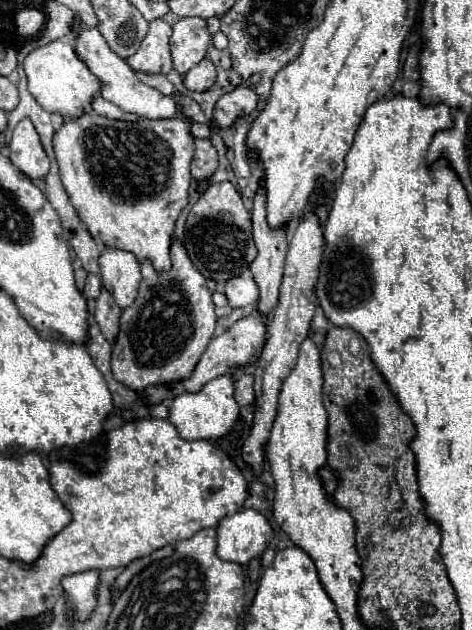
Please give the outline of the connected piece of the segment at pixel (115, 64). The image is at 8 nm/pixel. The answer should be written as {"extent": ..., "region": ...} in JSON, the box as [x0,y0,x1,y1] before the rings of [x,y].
{"extent":[76,28,176,120],"region":[[[86,28],[80,32],[80,36],[76,38],[76,52],[86,62],[86,66],[100,78],[102,82],[100,94],[106,100],[120,106],[124,112],[132,112],[138,114],[140,118],[150,118],[150,120],[166,120],[176,116],[176,102],[170,96],[158,92],[156,88],[150,88],[144,82],[140,82],[132,72],[132,68],[126,64],[126,60],[122,60],[118,54],[112,52],[108,42],[102,38],[102,34],[96,28]]]}

